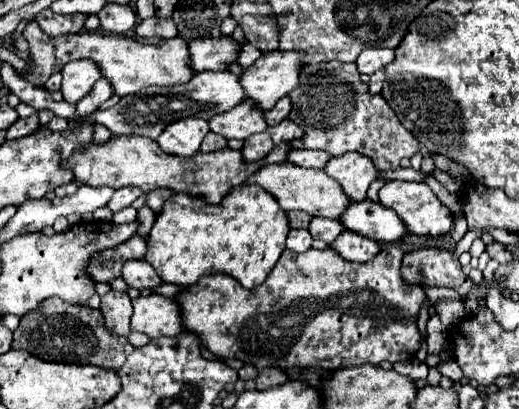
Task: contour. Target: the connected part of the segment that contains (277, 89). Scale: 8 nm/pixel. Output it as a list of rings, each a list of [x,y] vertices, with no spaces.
[[[269,52],[245,68],[239,76],[245,98],[253,100],[255,108],[271,110],[275,102],[299,84],[299,68],[303,54],[299,52]]]

